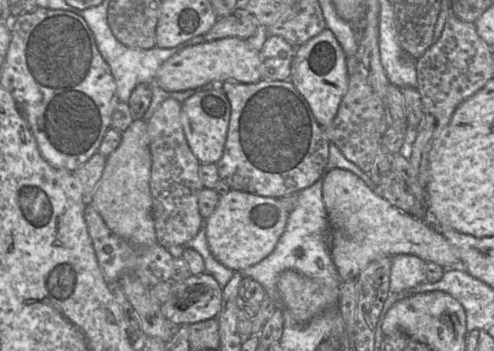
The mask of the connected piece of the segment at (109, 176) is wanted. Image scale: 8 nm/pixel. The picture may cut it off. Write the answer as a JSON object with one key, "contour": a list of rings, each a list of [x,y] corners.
{"contour":[[[133,120],[122,132],[118,147],[107,157],[99,183],[88,201],[101,215],[107,227],[116,235],[138,247],[149,247],[157,243],[152,214],[152,196],[150,193],[151,153],[147,122]]]}

